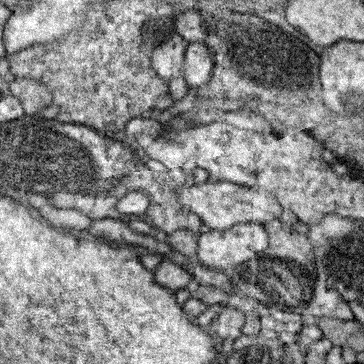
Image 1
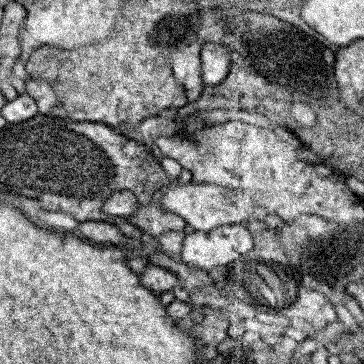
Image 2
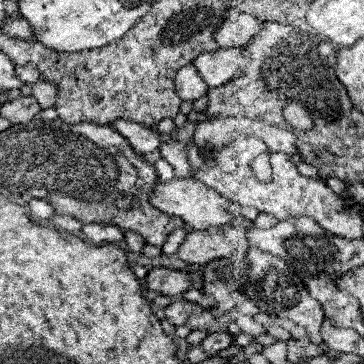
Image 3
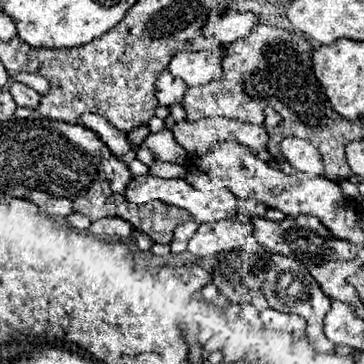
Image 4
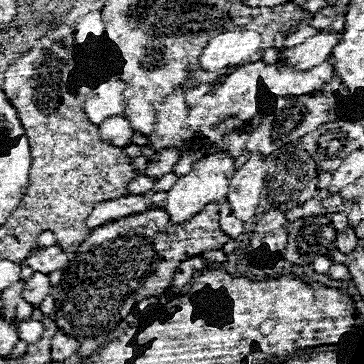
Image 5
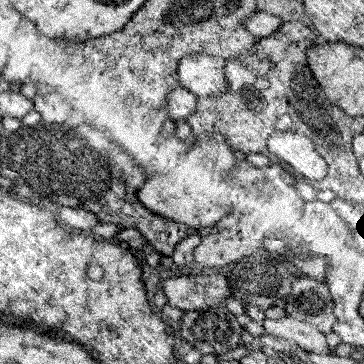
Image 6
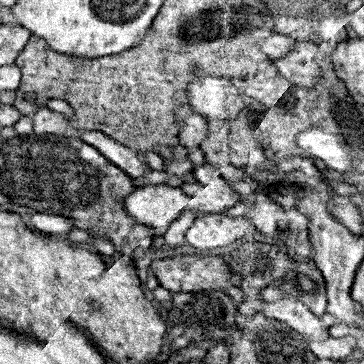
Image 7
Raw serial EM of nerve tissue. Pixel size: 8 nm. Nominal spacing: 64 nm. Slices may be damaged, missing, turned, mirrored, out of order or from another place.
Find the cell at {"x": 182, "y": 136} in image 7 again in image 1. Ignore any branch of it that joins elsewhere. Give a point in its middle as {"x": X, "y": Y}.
{"x": 166, "y": 61}

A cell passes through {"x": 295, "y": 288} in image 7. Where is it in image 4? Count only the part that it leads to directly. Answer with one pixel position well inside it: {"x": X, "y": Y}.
{"x": 289, "y": 287}

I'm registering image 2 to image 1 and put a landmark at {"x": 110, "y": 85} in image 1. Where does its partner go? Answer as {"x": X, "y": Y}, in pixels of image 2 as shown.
{"x": 125, "y": 83}

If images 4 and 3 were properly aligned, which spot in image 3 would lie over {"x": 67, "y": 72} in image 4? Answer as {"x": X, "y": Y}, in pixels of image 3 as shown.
{"x": 89, "y": 74}

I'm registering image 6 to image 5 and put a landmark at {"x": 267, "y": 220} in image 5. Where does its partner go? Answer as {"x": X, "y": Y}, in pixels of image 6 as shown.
{"x": 209, "y": 282}

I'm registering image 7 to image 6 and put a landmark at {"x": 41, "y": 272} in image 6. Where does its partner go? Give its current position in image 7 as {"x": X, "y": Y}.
{"x": 10, "y": 277}

